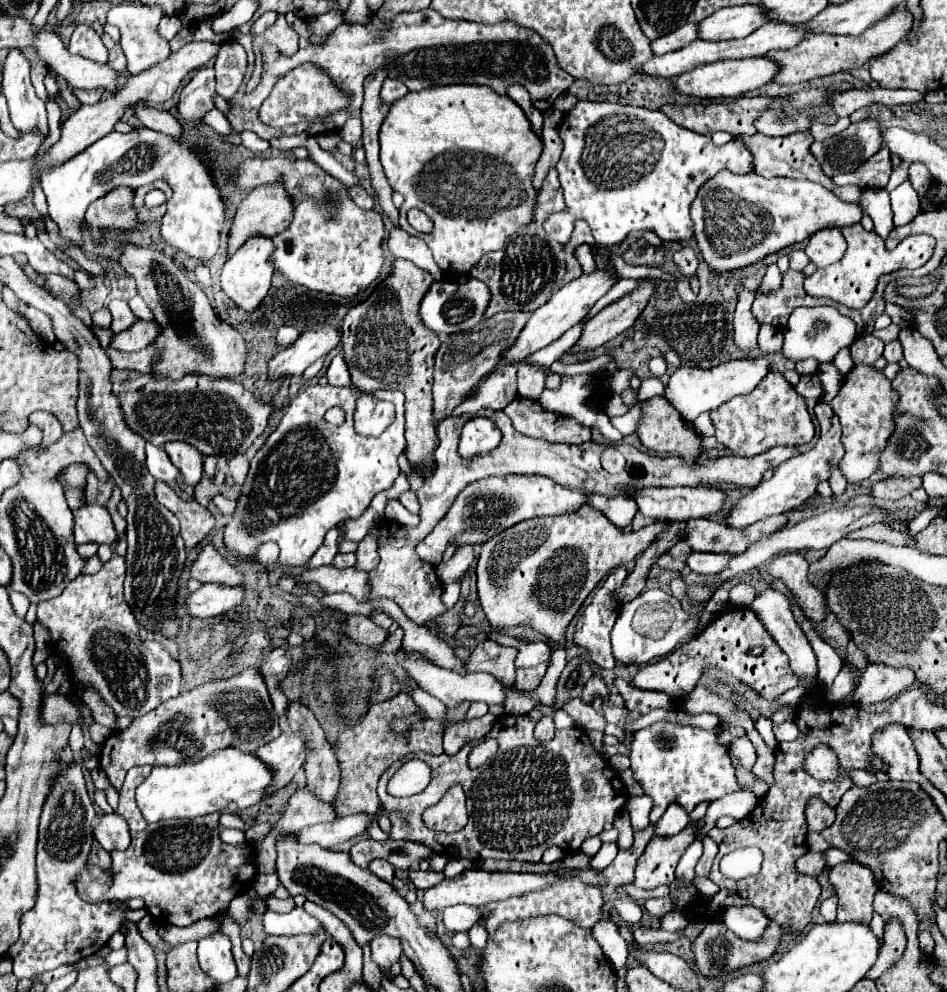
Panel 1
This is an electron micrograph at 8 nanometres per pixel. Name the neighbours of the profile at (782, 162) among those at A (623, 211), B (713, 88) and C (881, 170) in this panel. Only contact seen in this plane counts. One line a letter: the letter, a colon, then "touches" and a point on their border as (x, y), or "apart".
A: touches (750, 151)
B: apart
C: touches (846, 184)

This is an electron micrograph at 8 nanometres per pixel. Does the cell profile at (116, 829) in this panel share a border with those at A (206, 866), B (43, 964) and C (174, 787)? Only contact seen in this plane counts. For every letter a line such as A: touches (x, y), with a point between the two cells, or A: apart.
A: touches (129, 832)
B: touches (93, 826)
C: apart

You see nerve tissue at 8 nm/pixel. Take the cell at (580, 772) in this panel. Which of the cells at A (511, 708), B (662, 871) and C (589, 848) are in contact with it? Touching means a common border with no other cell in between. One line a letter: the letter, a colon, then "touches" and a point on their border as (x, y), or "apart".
A: touches (515, 715)
B: apart
C: touches (586, 838)

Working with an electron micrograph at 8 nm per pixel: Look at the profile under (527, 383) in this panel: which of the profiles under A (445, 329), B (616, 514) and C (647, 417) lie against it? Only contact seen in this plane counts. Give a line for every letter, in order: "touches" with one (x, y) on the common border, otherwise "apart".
A: apart
B: apart
C: apart

